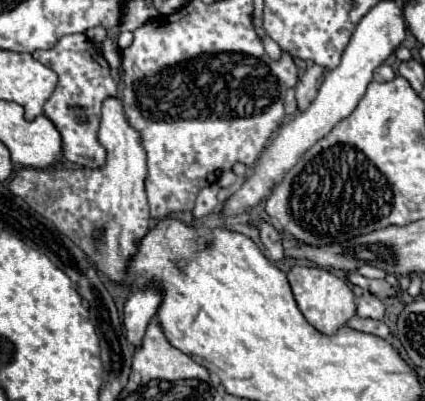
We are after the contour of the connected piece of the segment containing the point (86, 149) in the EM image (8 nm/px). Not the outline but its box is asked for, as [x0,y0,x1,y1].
[33,33,117,167]

